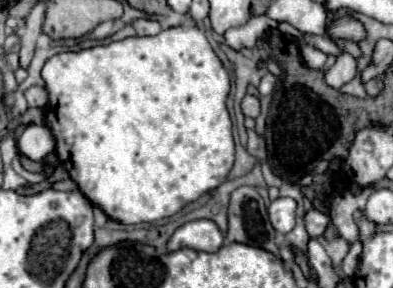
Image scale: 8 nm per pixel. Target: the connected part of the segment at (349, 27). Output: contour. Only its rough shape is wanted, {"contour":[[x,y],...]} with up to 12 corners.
{"contour":[[339,19],[329,33],[359,41],[365,37],[361,23]]}

